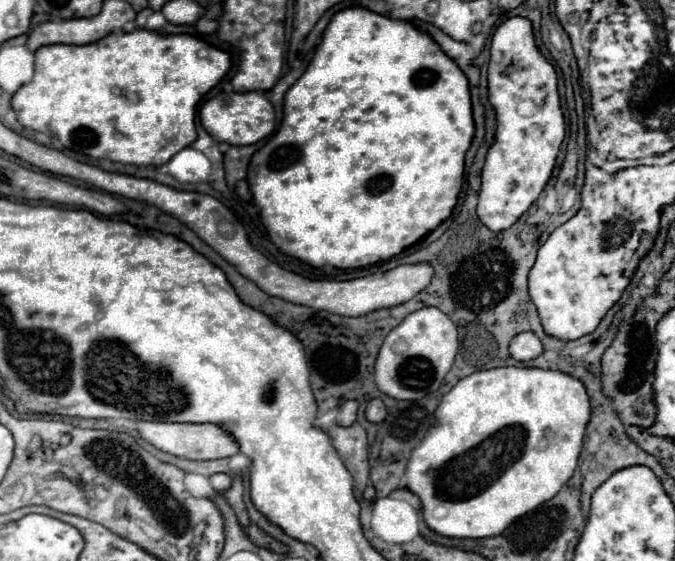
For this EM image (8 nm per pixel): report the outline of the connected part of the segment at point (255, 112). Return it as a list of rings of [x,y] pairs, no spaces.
[[[263,92],[219,94],[201,106],[199,120],[201,120],[203,128],[211,134],[211,138],[215,138],[217,142],[227,142],[227,144],[235,144],[235,146],[255,144],[255,142],[267,138],[275,128],[275,112]]]

